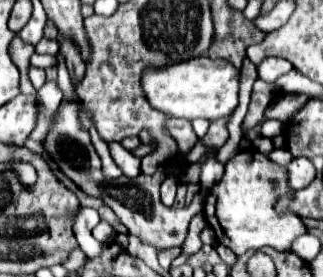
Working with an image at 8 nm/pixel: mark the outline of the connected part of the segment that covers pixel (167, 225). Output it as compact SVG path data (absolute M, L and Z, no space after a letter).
M62 100L58 112L52 116L50 122L50 134L46 138L46 148L60 166L60 170L76 182L86 194L100 198L106 206L114 210L114 214L120 218L120 222L128 228L130 236L136 236L142 244L150 244L156 250L166 250L176 244L182 244L188 232L188 224L192 216L196 216L202 210L200 196L192 200L186 208L168 208L160 202L160 184L162 184L162 170L158 170L152 176L140 174L136 178L120 176L118 180L108 180L102 174L102 162L90 142L90 136L80 128L78 120L78 106Z

